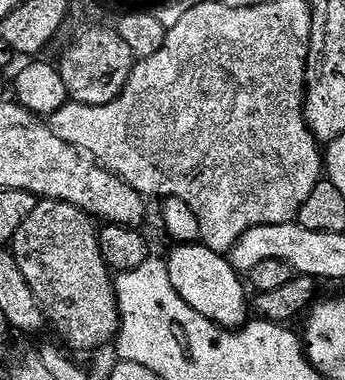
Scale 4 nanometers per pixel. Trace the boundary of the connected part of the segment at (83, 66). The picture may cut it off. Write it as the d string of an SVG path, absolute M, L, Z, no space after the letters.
M112 26L93 27L82 30L77 39L61 55L59 70L70 100L83 105L107 105L123 93L131 77L135 60L127 41L119 37Z

